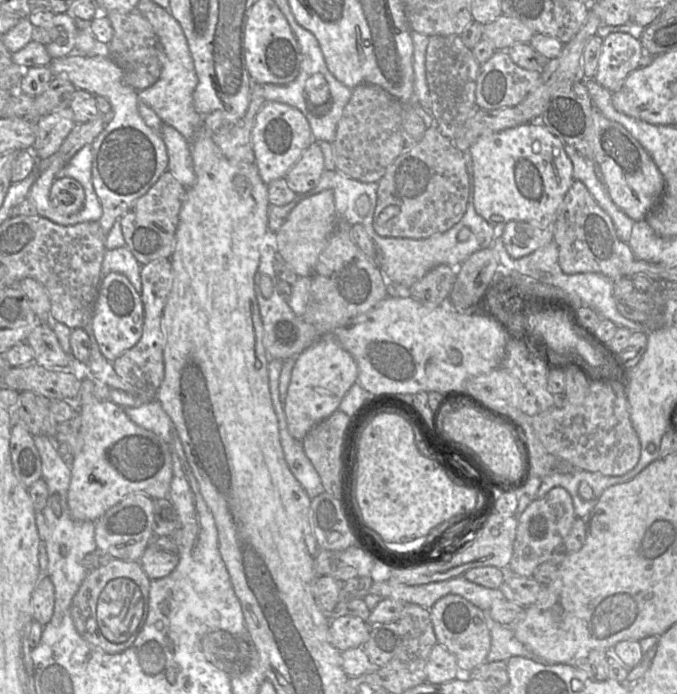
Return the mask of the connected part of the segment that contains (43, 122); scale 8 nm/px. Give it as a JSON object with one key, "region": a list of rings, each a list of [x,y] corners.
{"region":[[[70,107],[35,120],[36,141],[31,149],[38,160],[54,155],[76,124]]]}

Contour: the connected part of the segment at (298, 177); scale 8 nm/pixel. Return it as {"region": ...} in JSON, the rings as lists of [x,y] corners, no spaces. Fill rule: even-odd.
{"region":[[[312,142],[287,172],[285,178],[296,194],[303,194],[318,184],[323,172],[322,150],[317,142]]]}

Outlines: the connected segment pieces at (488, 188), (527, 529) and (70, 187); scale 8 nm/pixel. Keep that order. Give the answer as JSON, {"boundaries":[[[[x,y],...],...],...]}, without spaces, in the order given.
{"boundaries":[[[[539,121],[483,135],[468,152],[473,168],[474,208],[492,227],[509,221],[523,221],[542,226],[548,226],[555,221],[557,210],[574,181],[573,165],[564,151],[562,141]]],[[[554,487],[544,497],[533,500],[518,518],[509,563],[511,572],[519,576],[532,577],[535,569],[549,561],[552,551],[564,543],[576,518],[572,498],[562,487]]],[[[74,178],[55,179],[50,190],[50,200],[60,213],[74,214],[83,207],[85,192]]]]}

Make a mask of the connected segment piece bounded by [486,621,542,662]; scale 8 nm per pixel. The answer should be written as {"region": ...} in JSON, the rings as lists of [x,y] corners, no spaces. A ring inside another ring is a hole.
{"region":[[[493,621],[490,629],[491,647],[486,662],[508,661],[511,657],[520,656],[535,662],[542,660],[526,648],[516,637],[510,626],[503,626]]]}

